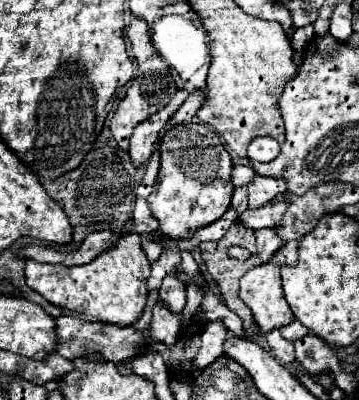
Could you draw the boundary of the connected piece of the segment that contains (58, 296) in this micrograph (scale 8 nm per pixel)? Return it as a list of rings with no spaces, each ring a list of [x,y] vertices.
[[[136,233],[120,237],[114,249],[104,251],[88,265],[42,265],[36,261],[26,261],[26,285],[40,293],[46,301],[68,311],[82,311],[84,315],[94,317],[96,321],[110,325],[134,325],[146,307],[148,287],[146,279],[150,277],[150,261],[140,245]]]

